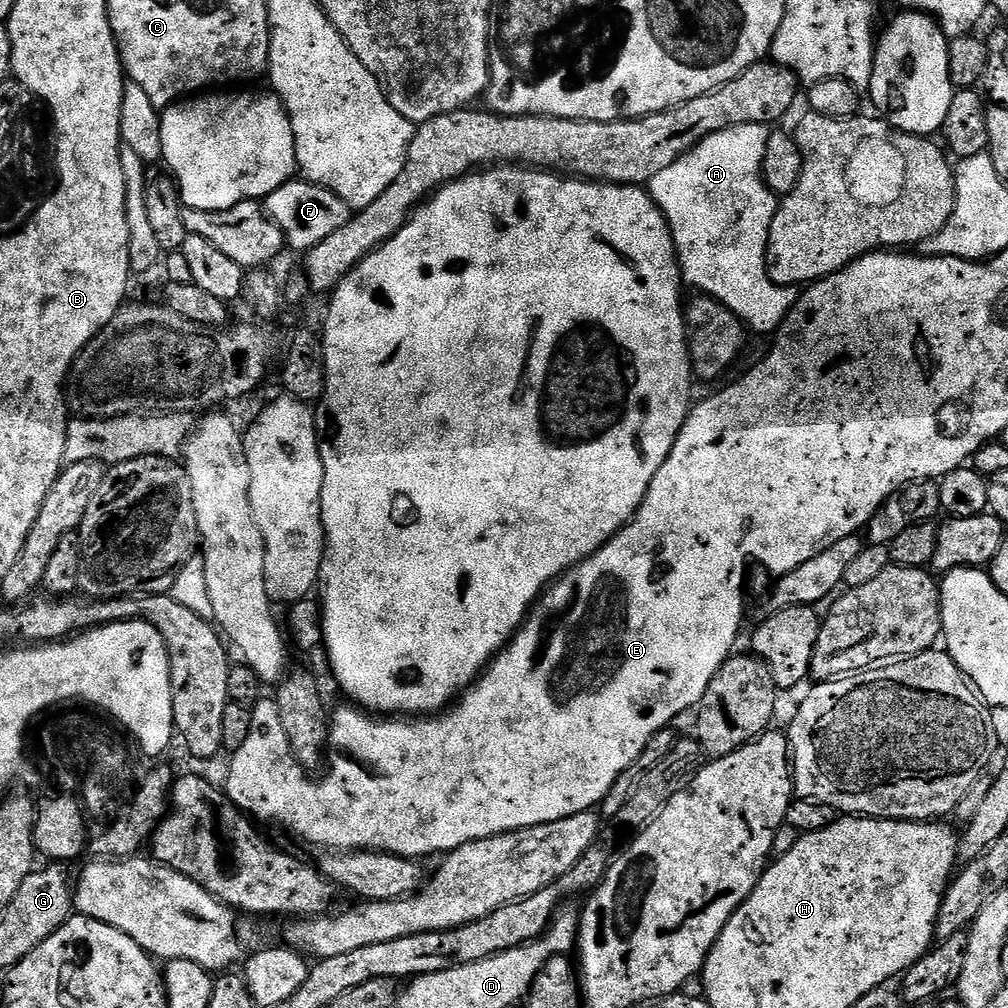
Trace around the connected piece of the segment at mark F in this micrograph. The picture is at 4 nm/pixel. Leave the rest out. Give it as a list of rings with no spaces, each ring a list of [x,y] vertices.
[[[293,178],[282,187],[271,189],[267,196],[266,211],[269,218],[284,235],[285,245],[299,254],[308,253],[311,248],[318,246],[318,242],[326,242],[334,230],[346,226],[346,222],[354,215],[353,209],[342,198],[338,198],[338,194],[317,184],[309,184],[303,178]]]

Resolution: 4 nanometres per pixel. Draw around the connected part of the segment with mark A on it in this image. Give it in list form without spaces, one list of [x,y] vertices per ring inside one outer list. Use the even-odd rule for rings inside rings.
[[[743,124],[742,126],[730,126],[726,130],[718,130],[718,134],[710,134],[710,138],[706,138],[701,144],[694,146],[694,150],[690,150],[682,158],[678,158],[678,162],[674,162],[674,166],[666,166],[666,170],[654,174],[654,178],[646,185],[646,188],[651,195],[652,201],[662,210],[662,214],[672,231],[674,246],[676,247],[676,258],[680,261],[683,283],[685,285],[693,284],[697,288],[695,290],[697,293],[712,296],[718,302],[725,304],[738,319],[744,322],[745,329],[752,331],[753,328],[756,332],[775,333],[786,315],[786,303],[784,304],[786,288],[785,285],[776,284],[768,277],[768,235],[778,207],[776,193],[768,187],[764,175],[760,173],[762,158],[766,154],[769,131],[770,128],[767,124]]]

